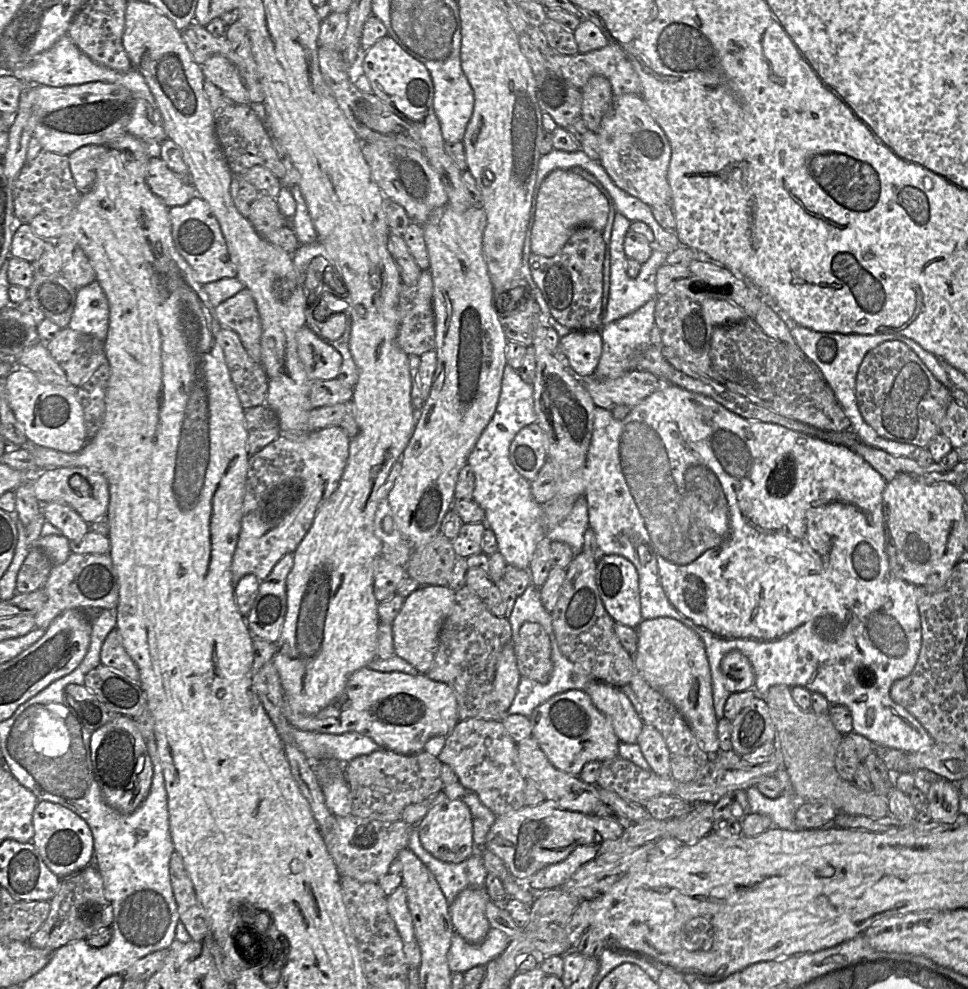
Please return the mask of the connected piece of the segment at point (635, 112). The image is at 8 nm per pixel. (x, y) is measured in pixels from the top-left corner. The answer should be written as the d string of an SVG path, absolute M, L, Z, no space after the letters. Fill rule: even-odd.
M629 93L613 97L602 118L598 137L600 163L616 186L650 207L671 203L671 190L668 183L668 167L671 159L670 142L640 94Z

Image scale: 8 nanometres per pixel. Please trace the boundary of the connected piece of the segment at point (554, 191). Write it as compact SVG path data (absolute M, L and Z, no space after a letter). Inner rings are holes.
M553 170L536 190L533 222L530 228L531 251L536 255L553 257L580 227L591 227L602 233L608 215L608 199L596 186L571 170Z

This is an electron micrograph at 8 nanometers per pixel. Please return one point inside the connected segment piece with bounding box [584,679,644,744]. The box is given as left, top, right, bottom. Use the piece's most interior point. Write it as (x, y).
(610, 700)

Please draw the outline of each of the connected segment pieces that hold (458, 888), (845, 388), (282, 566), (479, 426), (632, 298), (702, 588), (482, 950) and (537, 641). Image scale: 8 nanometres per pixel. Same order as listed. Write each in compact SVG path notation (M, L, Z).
M411 825L408 846L429 868L437 880L449 905L467 888L483 888L488 871L484 865L482 848L475 846L475 853L461 863L447 863L427 852L419 840L416 825Z
M792 325L791 333L792 333L792 337L793 337L794 341L796 342L797 346L799 347L799 349L818 368L823 379L830 386L830 388L833 390L838 403L841 405L846 416L849 418L849 420L851 422L851 429L850 430L853 433L857 433L857 431L862 431L862 430L855 430L855 429L861 428L860 422L863 422L863 424L866 426L866 424L865 424L866 422L864 421L864 419L863 419L863 417L859 411L859 408L857 405L857 400L856 400L856 395L855 395L856 375L857 375L857 371L859 369L859 366L860 366L863 358L865 357L865 355L867 354L868 351L870 351L871 349L875 348L876 346L878 346L879 344L881 344L885 341L894 341L894 338L901 338L902 335L899 335L899 334L840 334L840 333L830 333L830 332L817 332L817 331L814 331L814 330L811 330L811 329L808 329L806 327L802 327L799 325Z
M293 553L285 555L260 582L257 597L245 617L253 638L278 641L287 612L286 581L293 564Z
M450 205L436 208L421 225L434 285L437 368L430 394L416 415L413 435L402 453L401 470L387 495L394 523L414 549L421 548L440 533L441 523L456 500L454 492L458 474L467 464L469 454L491 421L500 397L503 372L507 365L505 352L508 341L494 307L493 286L483 255L486 225L485 210L474 205L465 211L456 211Z
M619 212L615 214L610 240L610 288L608 302L603 316L603 325L634 313L648 301L658 296L655 284L656 274L658 269L665 263L668 254L659 249L655 249L648 261L641 265L638 276L630 278L627 275L628 258L624 251L624 240L629 231L630 224L631 221L624 215Z
M665 384L660 390L654 392L638 405L634 406L630 413L623 419L616 419L610 410L600 407L595 408L594 430L586 457L584 480L585 490L583 496L587 501L589 525L595 533L597 544L602 554L621 555L631 561L637 569L639 575L642 618L644 620L656 619L659 617L676 619L694 630L702 639L711 669L713 706L718 719L723 718L724 706L730 696L730 692L723 684L721 661L728 652L738 650L748 658L753 667L755 682L752 689L755 690L758 696L765 695L768 689L774 685L786 685L789 687L801 686L808 689L810 692L821 693L826 697L830 704L841 704L846 706L852 716L852 732L860 734L872 742L890 748L899 749L904 752L917 752L930 747L934 743L934 740L922 724L906 708L894 702L890 696L890 687L892 683L909 675L916 664L921 648L922 630L917 606L916 586L893 575L885 552L882 495L887 482L868 462L864 460L863 457L843 445L833 444L777 424L743 418L729 411L710 397L687 391L673 384Z
M490 928L481 944L471 944L455 933L451 939L447 959L452 973L464 973L472 967L486 966L506 949L510 939L495 928Z
M537 622L522 624L517 641L512 642L522 678L546 683L553 671L549 635Z

